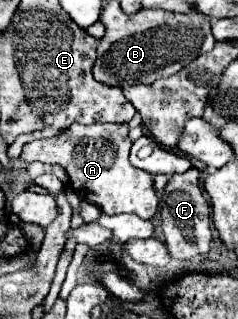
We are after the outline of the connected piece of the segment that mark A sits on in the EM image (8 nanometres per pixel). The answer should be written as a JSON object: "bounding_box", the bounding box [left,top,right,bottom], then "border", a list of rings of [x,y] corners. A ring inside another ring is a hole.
{"bounding_box":[21,123,157,219],"border":[[[93,123],[93,125],[71,125],[61,135],[49,139],[35,139],[23,145],[21,161],[33,163],[49,163],[61,165],[69,175],[69,185],[73,191],[93,203],[99,205],[105,213],[135,213],[141,219],[151,219],[157,211],[157,195],[153,189],[153,175],[141,169],[135,169],[129,163],[131,141],[127,137],[127,125],[113,123]]]}

